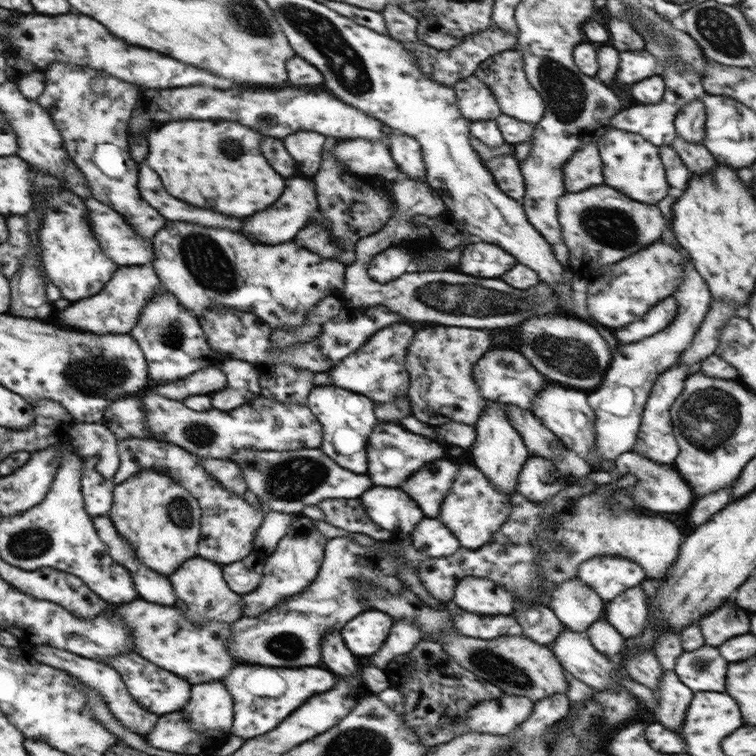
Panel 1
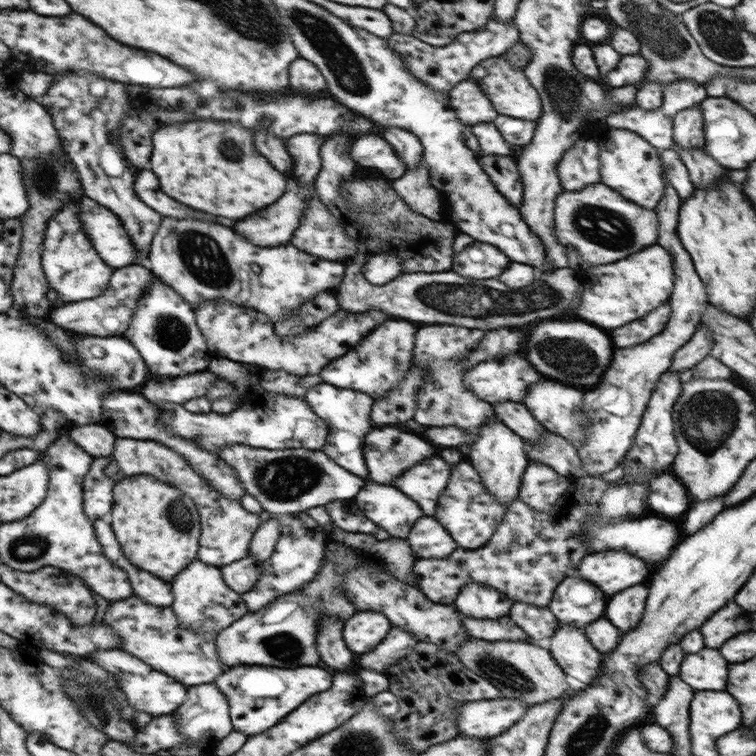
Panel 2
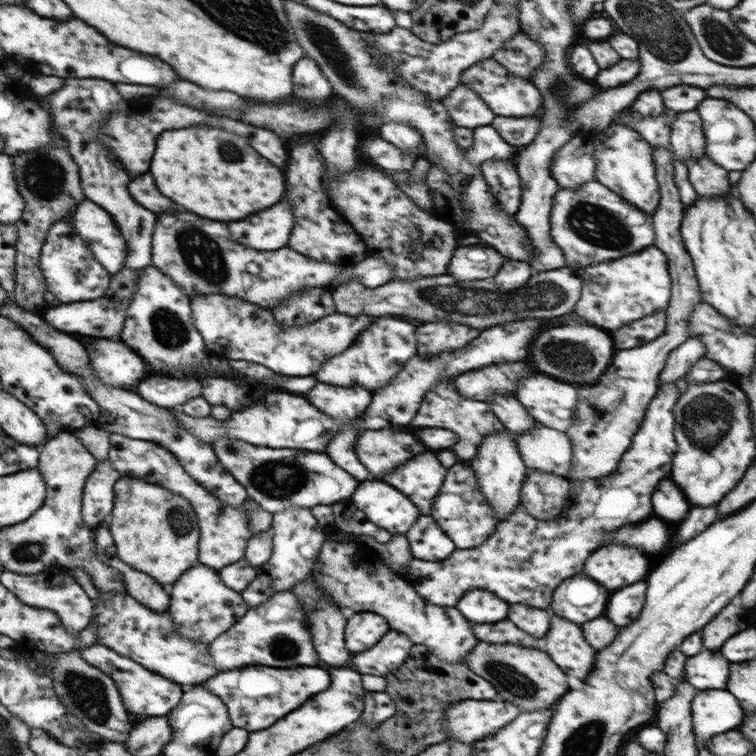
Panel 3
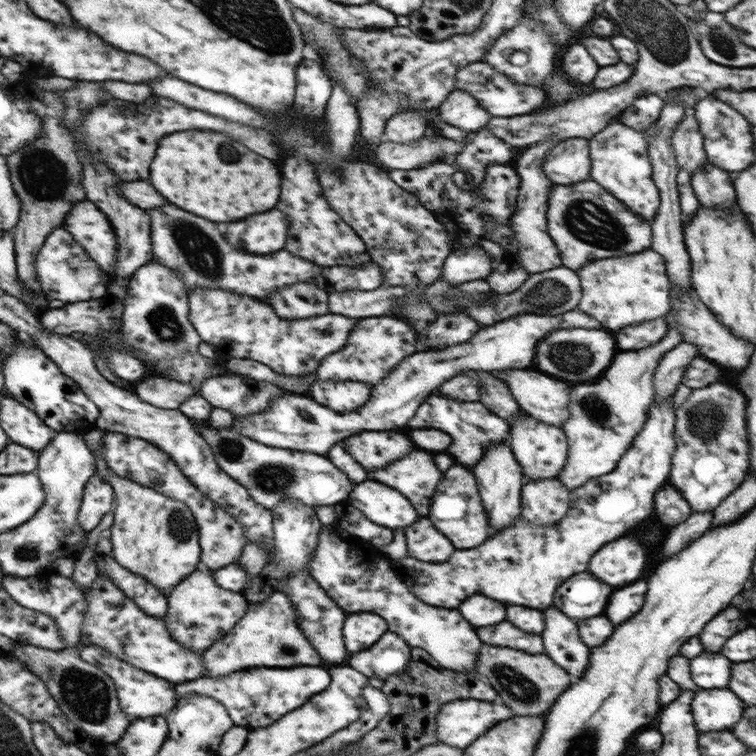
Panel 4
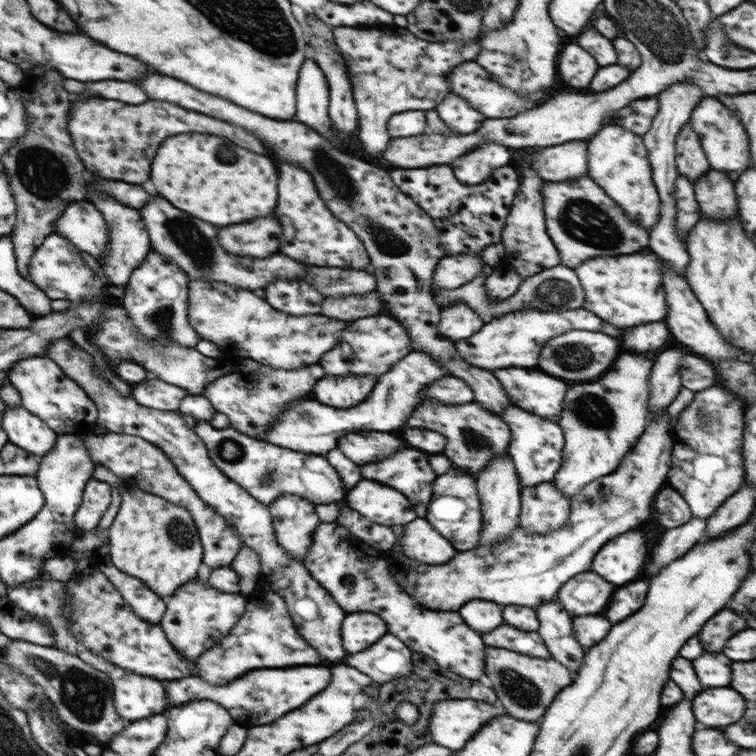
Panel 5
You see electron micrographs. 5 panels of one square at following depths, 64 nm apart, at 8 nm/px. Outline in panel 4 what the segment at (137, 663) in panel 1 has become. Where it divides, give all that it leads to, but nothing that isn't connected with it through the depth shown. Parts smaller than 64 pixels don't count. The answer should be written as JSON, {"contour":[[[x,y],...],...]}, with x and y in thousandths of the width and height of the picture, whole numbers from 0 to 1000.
{"contour":[[[127,853],[107,856],[104,864],[108,873],[128,881],[148,897],[153,906],[160,939],[164,939],[164,943],[175,952],[190,951],[193,947],[217,947],[217,942],[222,943],[237,929],[230,903],[222,902],[222,899],[212,899],[209,894],[185,886],[185,884],[177,884],[177,881],[167,878],[167,874],[146,866],[146,862]]]}

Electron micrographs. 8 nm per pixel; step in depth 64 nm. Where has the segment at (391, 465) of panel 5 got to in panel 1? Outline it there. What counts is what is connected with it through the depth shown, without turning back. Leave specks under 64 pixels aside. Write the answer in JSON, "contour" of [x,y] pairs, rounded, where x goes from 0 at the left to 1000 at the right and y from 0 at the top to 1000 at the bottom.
{"contour":[[[574,608],[574,627],[569,624],[569,619],[561,619],[550,630],[545,630],[542,638],[532,643],[532,648],[553,664],[563,683],[577,685],[582,680],[587,659],[593,656],[593,648],[606,630],[608,615],[603,608]]]}

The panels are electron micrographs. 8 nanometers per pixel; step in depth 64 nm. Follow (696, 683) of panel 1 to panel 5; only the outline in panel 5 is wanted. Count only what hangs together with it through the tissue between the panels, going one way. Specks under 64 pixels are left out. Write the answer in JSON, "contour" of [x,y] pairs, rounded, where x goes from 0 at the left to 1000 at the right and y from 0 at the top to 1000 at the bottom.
{"contour":[[[929,865],[926,870],[915,873],[918,878],[918,889],[923,894],[923,899],[931,905],[931,907],[963,907],[966,905],[966,894],[968,894],[968,886],[966,886],[966,878],[968,873],[960,870],[958,865]]]}

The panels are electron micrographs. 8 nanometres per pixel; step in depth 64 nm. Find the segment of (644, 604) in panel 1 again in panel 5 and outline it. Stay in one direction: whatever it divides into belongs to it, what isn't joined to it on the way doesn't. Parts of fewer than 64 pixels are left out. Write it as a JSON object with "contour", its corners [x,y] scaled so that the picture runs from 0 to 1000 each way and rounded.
{"contour":[[[845,765],[841,770],[837,769],[836,771],[815,778],[798,813],[810,825],[815,825],[844,810],[853,796],[857,774],[857,769]]]}

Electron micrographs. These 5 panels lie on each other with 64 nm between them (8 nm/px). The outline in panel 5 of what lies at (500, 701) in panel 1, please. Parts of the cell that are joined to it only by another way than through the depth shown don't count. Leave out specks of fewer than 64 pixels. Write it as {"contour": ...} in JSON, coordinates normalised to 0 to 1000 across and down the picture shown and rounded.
{"contour":[[[587,926],[579,929],[569,948],[571,981],[608,993],[651,950],[671,946],[664,931],[630,926]]]}

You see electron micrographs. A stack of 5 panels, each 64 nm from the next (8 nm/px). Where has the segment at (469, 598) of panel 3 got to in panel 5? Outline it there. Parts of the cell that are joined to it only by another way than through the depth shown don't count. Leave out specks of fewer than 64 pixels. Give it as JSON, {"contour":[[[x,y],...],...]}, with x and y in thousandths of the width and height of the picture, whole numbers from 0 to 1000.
{"contour":[[[622,794],[606,810],[616,827],[635,839],[651,835],[665,824],[664,802],[648,794]]]}

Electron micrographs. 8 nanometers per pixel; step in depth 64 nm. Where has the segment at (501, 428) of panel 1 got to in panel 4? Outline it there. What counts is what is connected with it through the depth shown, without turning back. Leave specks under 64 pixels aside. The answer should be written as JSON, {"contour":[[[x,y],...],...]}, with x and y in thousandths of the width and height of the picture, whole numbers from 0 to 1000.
{"contour":[[[664,583],[648,586],[638,607],[622,620],[627,626],[640,676],[646,679],[646,693],[653,700],[651,706],[659,706],[661,700],[672,697],[675,692],[680,692],[680,687],[685,688],[685,681],[689,681],[689,648],[694,636],[690,618],[683,610],[672,583]]]}

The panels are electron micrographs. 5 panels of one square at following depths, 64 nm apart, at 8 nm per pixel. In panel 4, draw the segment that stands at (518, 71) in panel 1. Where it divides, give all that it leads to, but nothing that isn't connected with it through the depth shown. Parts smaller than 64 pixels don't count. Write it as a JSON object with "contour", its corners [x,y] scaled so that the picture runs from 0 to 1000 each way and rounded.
{"contour":[[[640,81],[616,85],[614,90],[607,90],[603,95],[603,116],[627,127],[627,131],[632,132],[632,136],[652,155],[701,151],[725,135],[716,115],[680,110],[680,107],[675,107],[675,102]]]}

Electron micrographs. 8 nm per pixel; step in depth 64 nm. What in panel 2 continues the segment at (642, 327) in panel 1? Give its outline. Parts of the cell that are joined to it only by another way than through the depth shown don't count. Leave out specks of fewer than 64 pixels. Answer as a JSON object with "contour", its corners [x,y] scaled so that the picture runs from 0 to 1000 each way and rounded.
{"contour":[[[886,401],[865,407],[848,422],[832,426],[820,434],[806,438],[813,460],[828,460],[849,455],[878,437],[889,415]]]}

